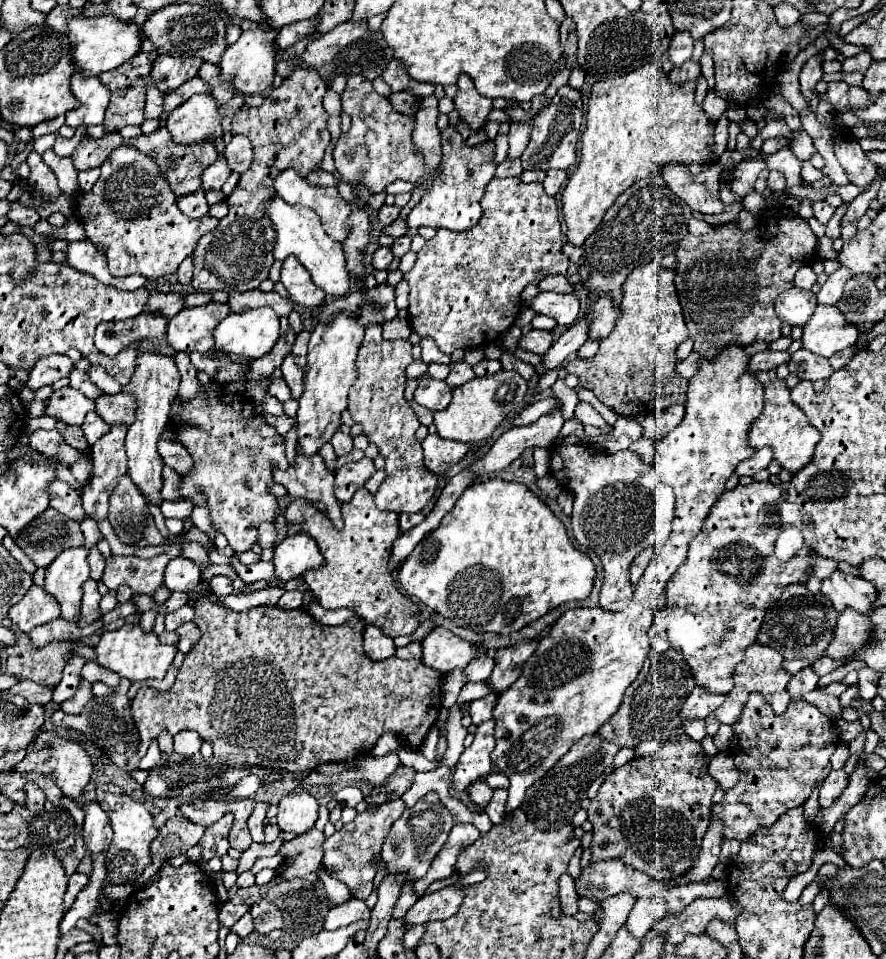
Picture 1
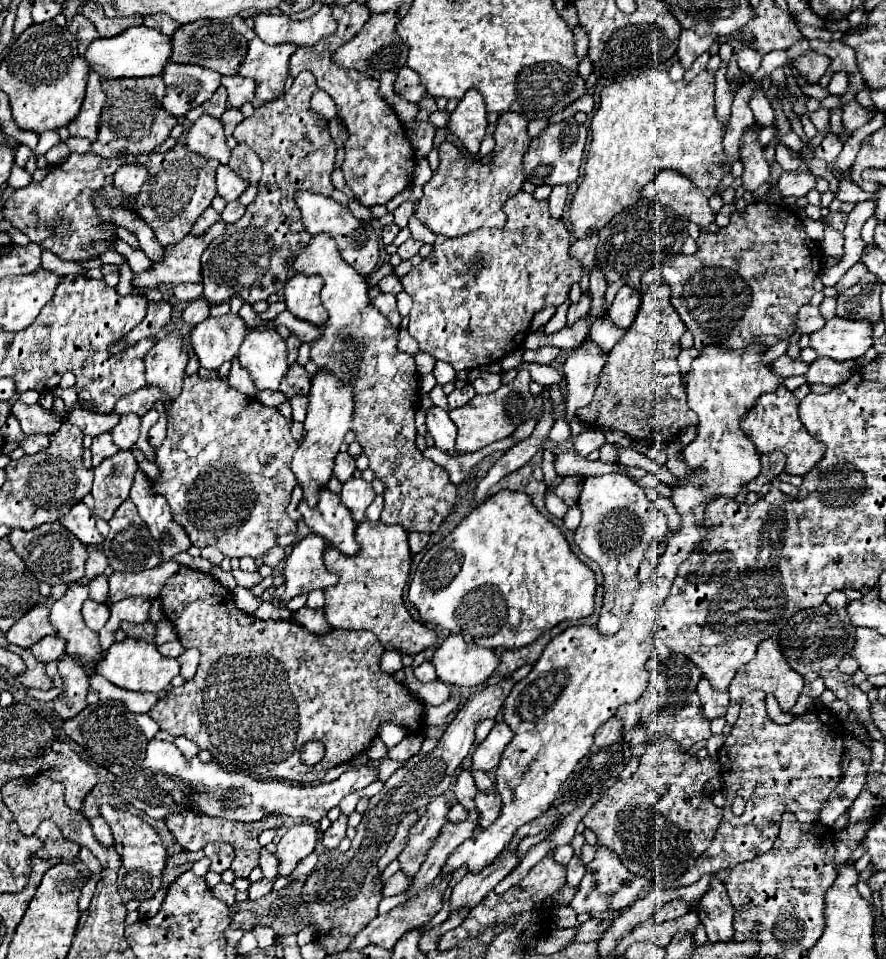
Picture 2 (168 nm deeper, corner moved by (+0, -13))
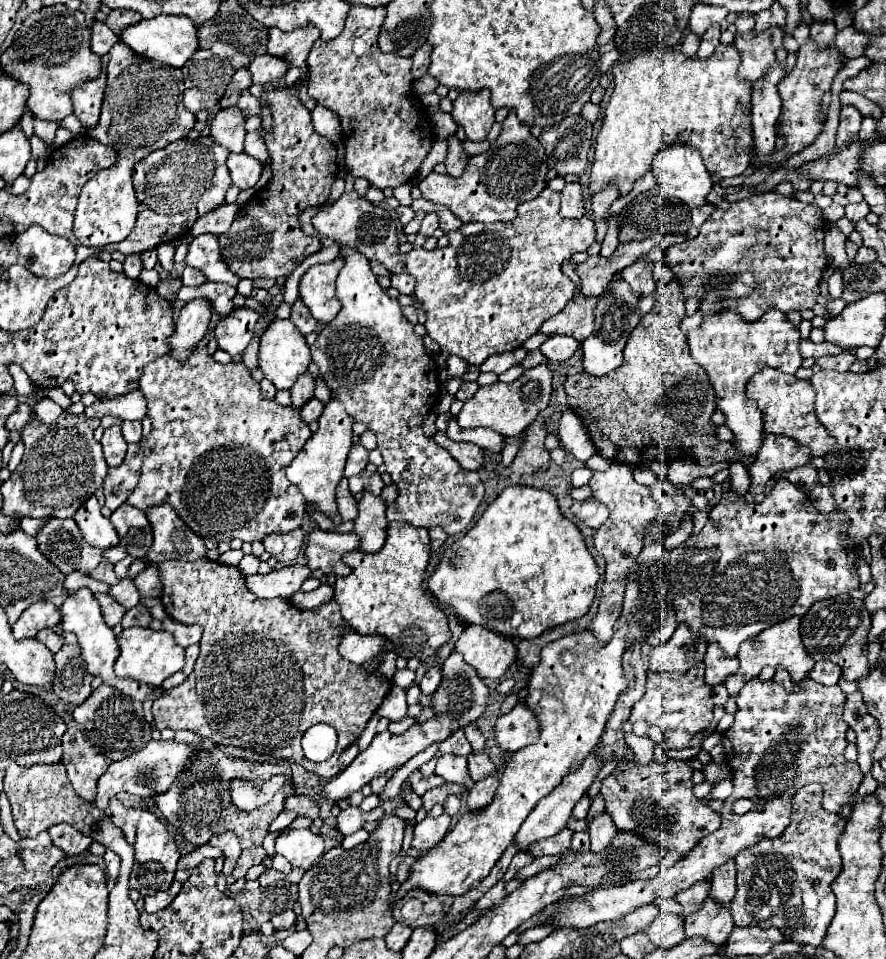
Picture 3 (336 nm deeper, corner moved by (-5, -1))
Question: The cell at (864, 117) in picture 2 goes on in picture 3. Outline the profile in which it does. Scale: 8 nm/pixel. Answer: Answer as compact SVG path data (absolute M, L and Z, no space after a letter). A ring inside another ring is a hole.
M842 106L842 110L840 110L840 126L838 126L838 134L836 134L838 146L850 144L850 140L860 130L860 122L862 122L862 114L860 114L860 110L856 106Z

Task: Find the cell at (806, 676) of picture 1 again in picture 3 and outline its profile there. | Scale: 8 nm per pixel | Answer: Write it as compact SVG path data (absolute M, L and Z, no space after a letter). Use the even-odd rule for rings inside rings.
M816 662L816 666L810 672L810 678L816 680L816 682L820 682L820 684L830 686L830 684L838 684L840 674L842 672L840 672L838 664L832 664L832 662Z

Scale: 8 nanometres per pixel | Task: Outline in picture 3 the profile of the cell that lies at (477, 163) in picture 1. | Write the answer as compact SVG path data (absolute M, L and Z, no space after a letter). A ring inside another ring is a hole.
M510 110L502 124L502 132L498 140L490 146L488 152L480 156L472 156L462 176L452 178L448 174L430 172L422 182L418 182L418 188L422 190L422 198L446 206L462 222L490 224L490 222L514 220L516 206L536 198L540 190L546 186L544 182L546 172L548 166L546 166L544 148L532 136L530 126L522 124L516 112Z

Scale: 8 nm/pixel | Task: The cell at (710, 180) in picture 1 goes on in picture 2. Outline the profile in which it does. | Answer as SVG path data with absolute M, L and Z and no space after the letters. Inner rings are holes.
M661 170L653 182L657 186L657 200L685 216L689 222L695 222L703 228L715 220L715 214L709 208L709 200L683 174L675 170Z

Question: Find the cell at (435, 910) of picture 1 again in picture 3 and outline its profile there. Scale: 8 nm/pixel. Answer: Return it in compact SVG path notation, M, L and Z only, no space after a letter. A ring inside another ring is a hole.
M590 752L590 754L586 756L586 760L578 766L576 772L572 772L570 776L564 776L562 782L558 784L558 788L554 788L554 792L550 792L550 796L544 796L544 798L534 806L534 810L528 814L528 818L524 820L524 824L520 826L520 830L518 830L516 836L514 836L514 846L516 846L518 850L528 850L530 844L534 844L534 842L538 842L538 840L542 840L542 838L550 838L550 836L554 836L556 832L560 832L562 828L566 828L574 804L584 796L584 792L586 792L588 786L594 782L594 776L596 776L598 770L600 770L600 764L598 764L598 760L594 760L596 756L592 756L592 754L594 754L594 752Z

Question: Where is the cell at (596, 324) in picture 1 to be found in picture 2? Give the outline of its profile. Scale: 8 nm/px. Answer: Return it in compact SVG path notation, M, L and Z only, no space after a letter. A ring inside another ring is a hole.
M621 288L615 296L613 306L607 310L607 316L621 328L629 328L639 312L641 306L641 294L635 288Z

